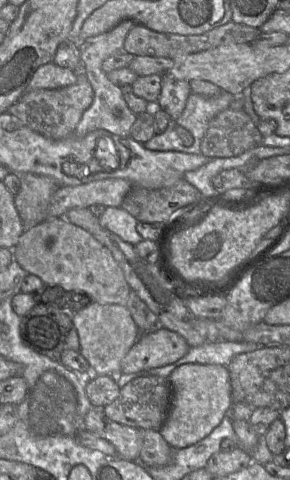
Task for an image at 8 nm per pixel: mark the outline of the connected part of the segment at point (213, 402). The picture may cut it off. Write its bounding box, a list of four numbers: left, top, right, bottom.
[159,363,234,449]

